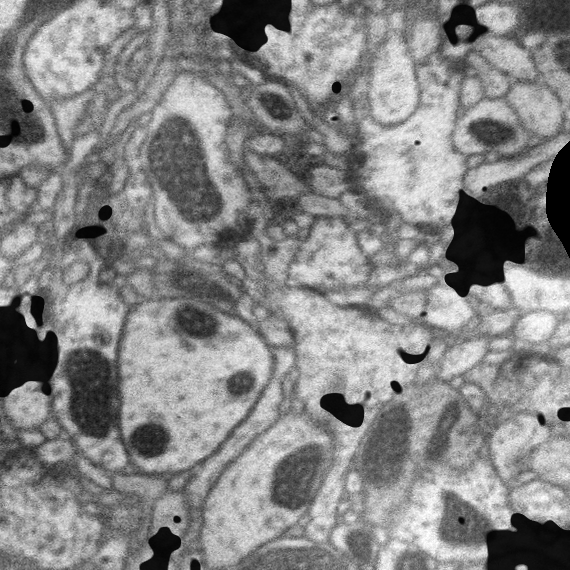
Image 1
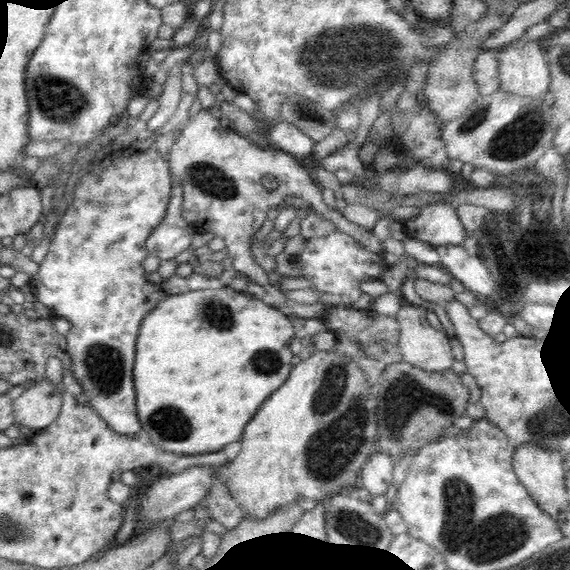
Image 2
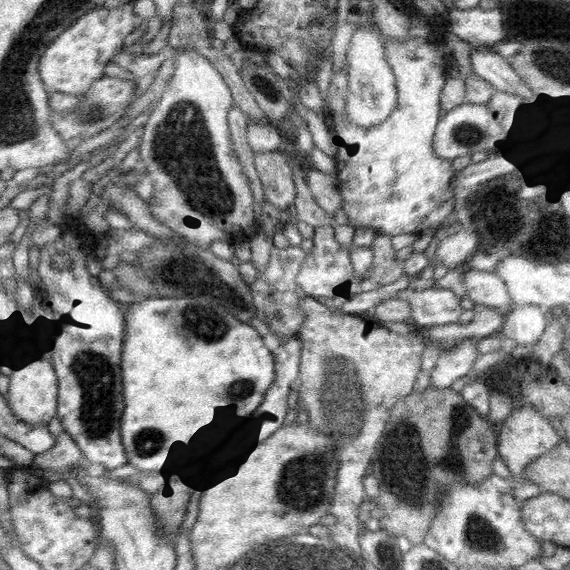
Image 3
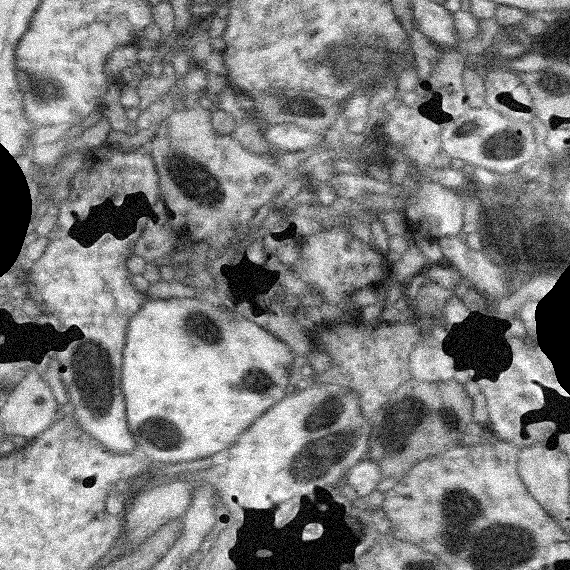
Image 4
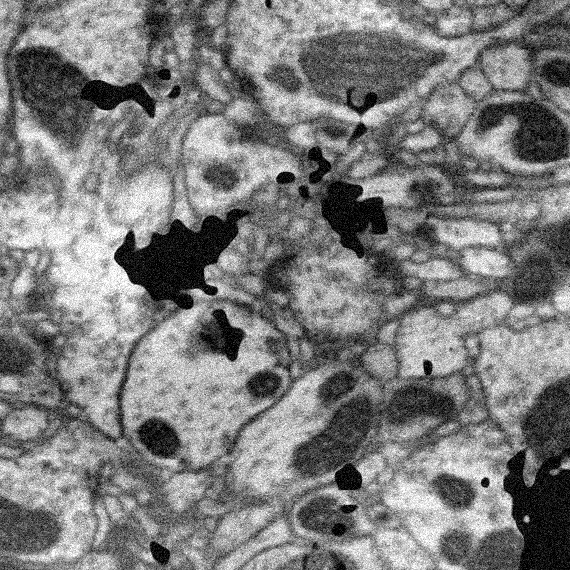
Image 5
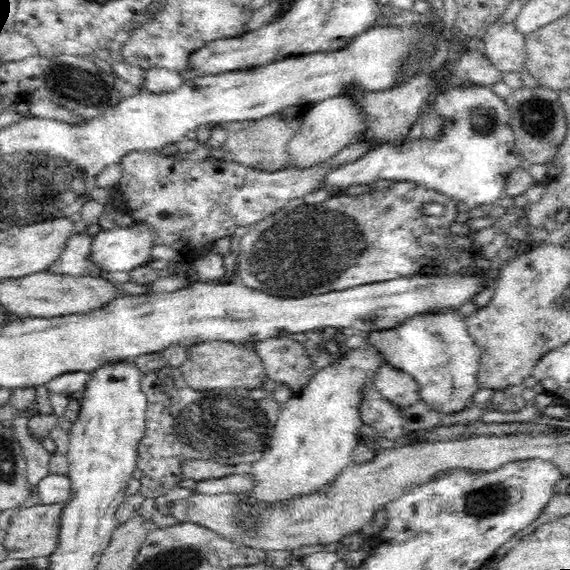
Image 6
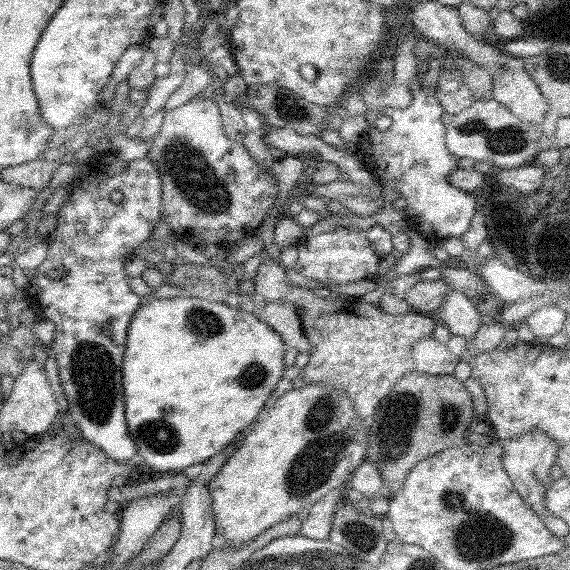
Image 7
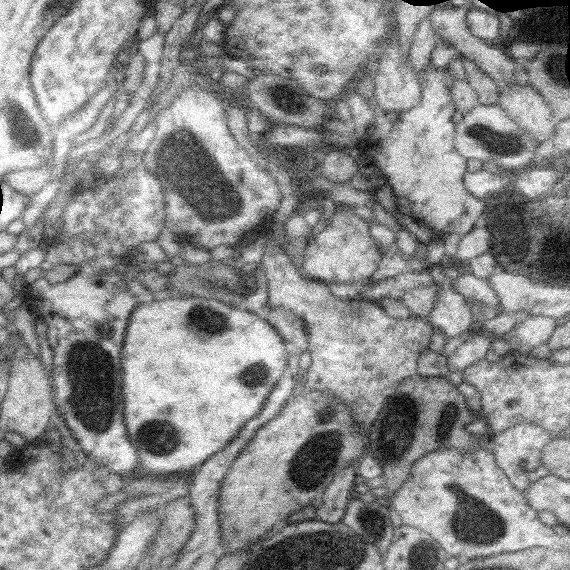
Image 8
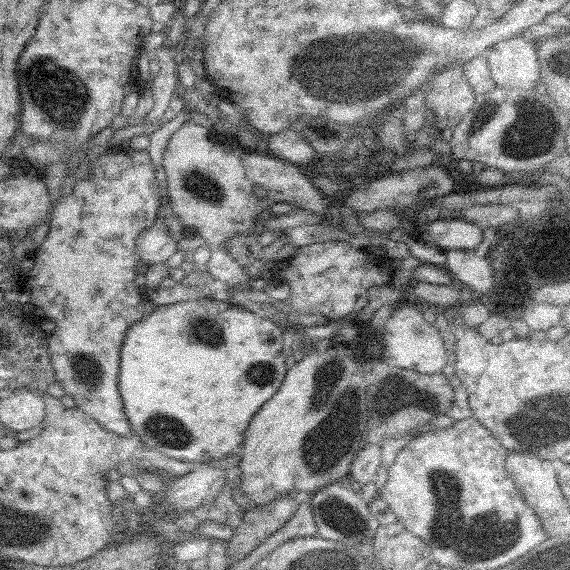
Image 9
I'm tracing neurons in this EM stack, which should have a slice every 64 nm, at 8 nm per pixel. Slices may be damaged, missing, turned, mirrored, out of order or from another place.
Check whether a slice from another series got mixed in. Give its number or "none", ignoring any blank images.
6

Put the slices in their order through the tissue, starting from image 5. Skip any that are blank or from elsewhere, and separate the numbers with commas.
5, 9, 2, 4, 7, 8, 1, 3

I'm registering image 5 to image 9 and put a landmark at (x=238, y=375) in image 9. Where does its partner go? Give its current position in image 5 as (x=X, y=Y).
(x=237, y=383)

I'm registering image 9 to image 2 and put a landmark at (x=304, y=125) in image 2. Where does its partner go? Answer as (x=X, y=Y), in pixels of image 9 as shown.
(x=306, y=134)

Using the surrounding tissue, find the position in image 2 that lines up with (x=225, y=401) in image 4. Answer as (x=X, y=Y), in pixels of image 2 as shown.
(x=232, y=387)

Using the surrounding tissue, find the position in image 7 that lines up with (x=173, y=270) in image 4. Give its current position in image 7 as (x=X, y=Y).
(x=178, y=272)

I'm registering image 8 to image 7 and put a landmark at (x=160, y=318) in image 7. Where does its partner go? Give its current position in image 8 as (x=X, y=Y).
(x=162, y=318)

